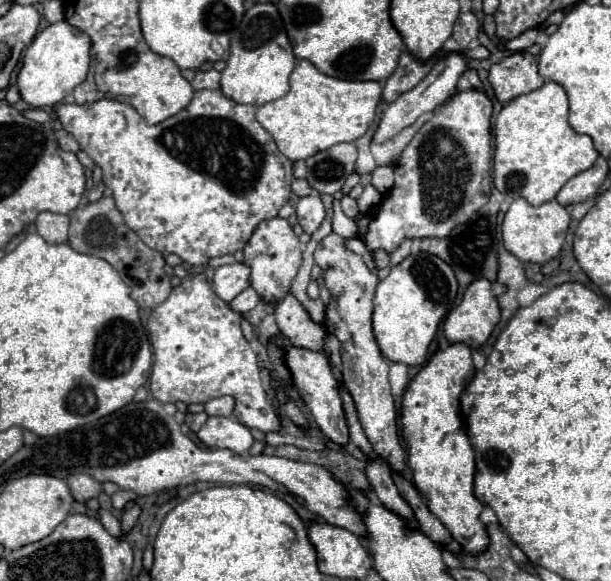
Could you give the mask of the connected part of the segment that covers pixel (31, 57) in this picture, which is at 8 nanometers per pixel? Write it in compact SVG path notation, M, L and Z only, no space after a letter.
M65 20L41 30L35 36L35 40L29 44L23 58L23 66L17 76L21 98L31 108L45 108L61 102L77 84L85 80L91 64L89 48L91 48L91 38L85 32L69 26Z

